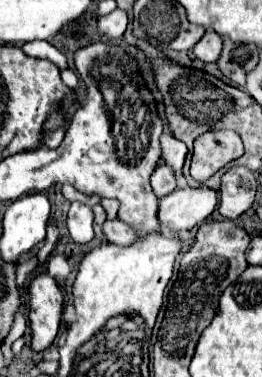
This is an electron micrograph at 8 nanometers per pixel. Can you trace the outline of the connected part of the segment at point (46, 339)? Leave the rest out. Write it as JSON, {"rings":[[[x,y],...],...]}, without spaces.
{"rings":[[[38,273],[28,287],[30,293],[30,329],[32,329],[32,349],[44,351],[56,339],[64,297],[58,283],[48,273]]]}

